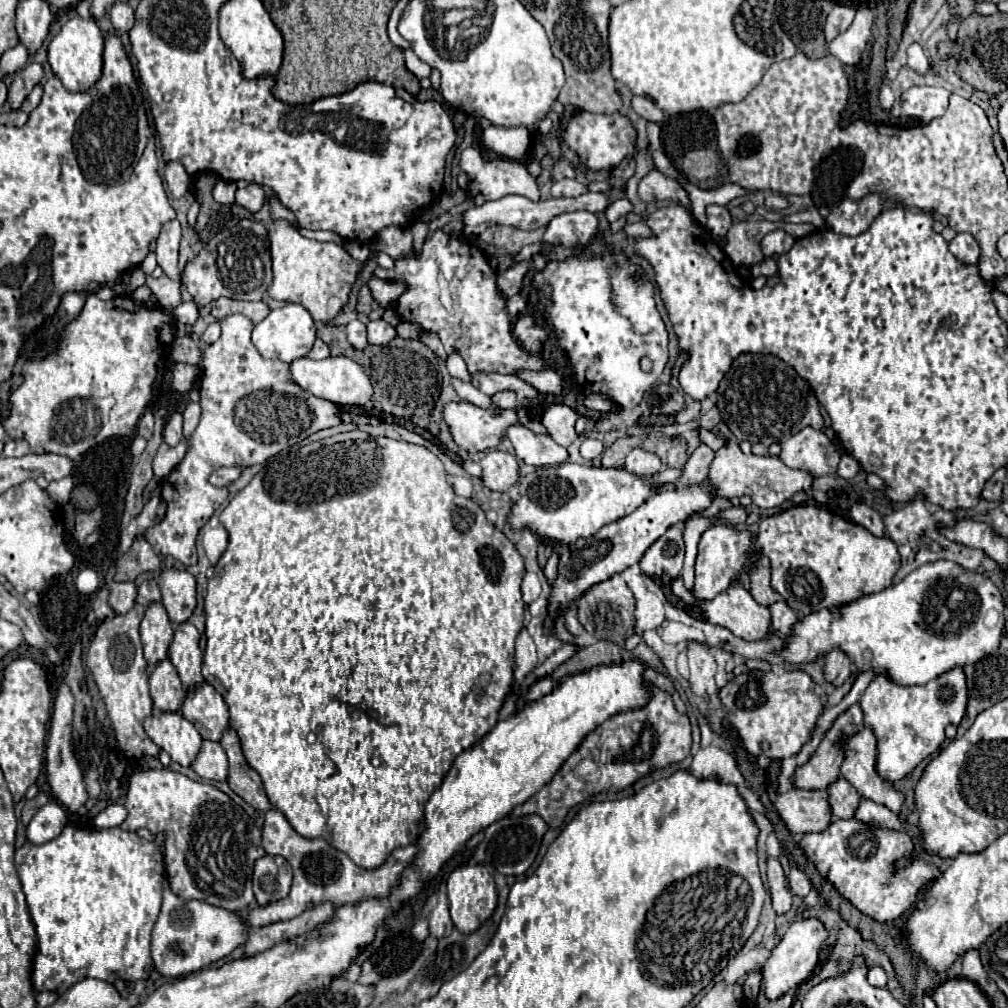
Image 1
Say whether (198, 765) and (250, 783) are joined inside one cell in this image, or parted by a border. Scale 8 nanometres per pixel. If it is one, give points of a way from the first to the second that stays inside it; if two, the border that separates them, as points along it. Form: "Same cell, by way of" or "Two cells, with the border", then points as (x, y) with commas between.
Two cells, with the border (220, 742), (221, 746), (223, 746), (223, 748), (225, 749), (226, 757), (229, 761), (229, 777), (227, 781)

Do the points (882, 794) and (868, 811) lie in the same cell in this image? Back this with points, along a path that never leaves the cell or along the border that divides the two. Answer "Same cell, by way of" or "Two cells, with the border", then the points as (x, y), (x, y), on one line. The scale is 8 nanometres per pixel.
Two cells, with the border (862, 799), (873, 800), (877, 804), (886, 806), (897, 814), (900, 821), (902, 821)

